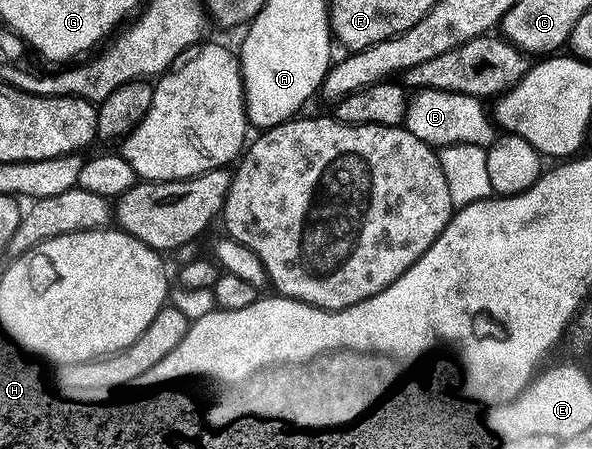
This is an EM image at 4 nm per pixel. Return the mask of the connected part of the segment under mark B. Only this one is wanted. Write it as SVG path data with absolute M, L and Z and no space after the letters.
M422 89L408 105L405 127L415 137L434 148L465 144L488 149L497 139L497 128L484 106L482 99L463 93Z

